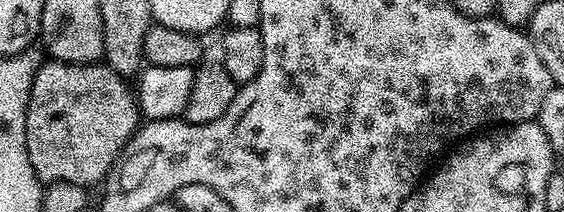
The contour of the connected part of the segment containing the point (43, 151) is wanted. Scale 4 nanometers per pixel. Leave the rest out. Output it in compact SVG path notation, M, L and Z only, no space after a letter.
M48 59L39 65L29 94L25 118L29 162L44 185L59 182L98 185L106 180L140 123L139 102L132 85L106 63L65 64Z

